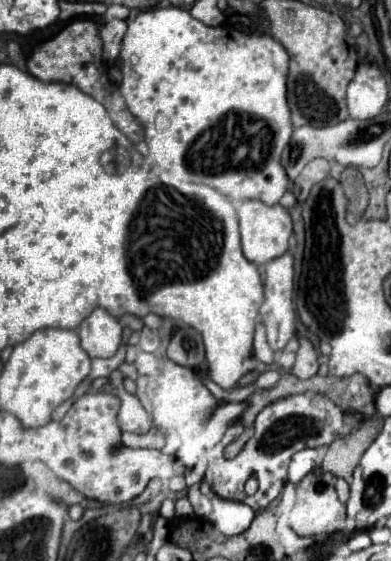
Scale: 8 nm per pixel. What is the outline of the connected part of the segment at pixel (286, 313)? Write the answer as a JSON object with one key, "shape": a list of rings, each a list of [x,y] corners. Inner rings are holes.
{"shape":[[[292,250],[270,260],[264,266],[264,304],[260,306],[260,316],[266,326],[268,344],[274,352],[284,350],[288,340],[294,336],[294,308],[292,308],[292,292],[294,292],[294,256]]]}

